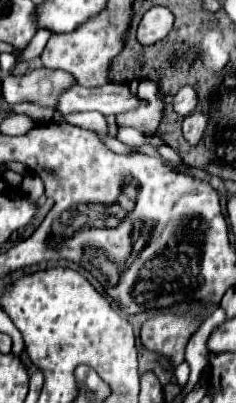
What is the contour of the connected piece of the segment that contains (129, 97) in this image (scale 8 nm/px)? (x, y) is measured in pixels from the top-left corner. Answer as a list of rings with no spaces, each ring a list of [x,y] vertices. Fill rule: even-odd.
[[[109,83],[103,87],[81,87],[75,85],[67,93],[59,97],[61,113],[81,113],[81,111],[99,111],[107,115],[121,115],[137,109],[139,105],[147,105],[147,101],[139,99],[137,93],[129,91],[127,83]]]

